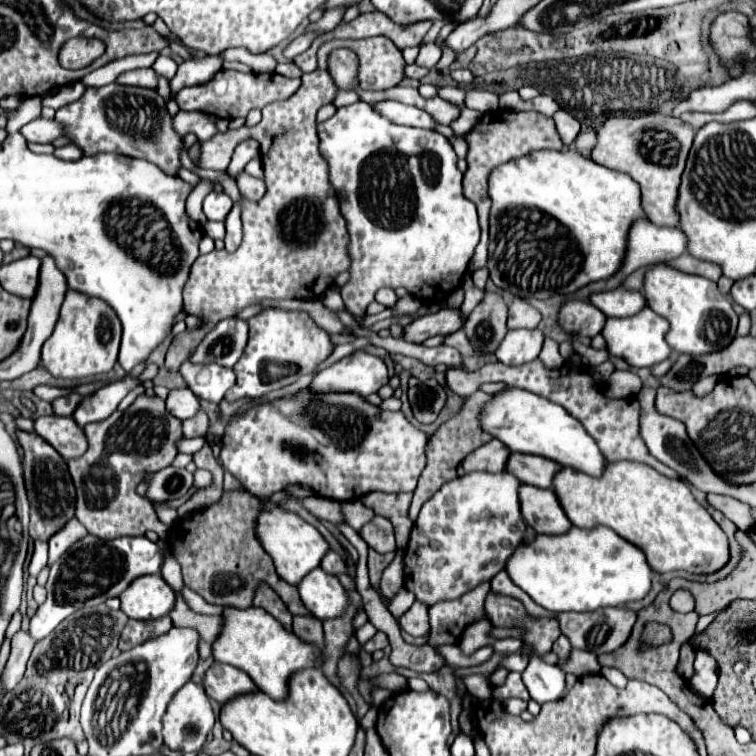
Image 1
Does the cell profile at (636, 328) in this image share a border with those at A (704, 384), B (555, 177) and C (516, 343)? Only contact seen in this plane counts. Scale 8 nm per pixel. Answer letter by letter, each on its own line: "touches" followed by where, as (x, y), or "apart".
A: apart
B: apart
C: apart

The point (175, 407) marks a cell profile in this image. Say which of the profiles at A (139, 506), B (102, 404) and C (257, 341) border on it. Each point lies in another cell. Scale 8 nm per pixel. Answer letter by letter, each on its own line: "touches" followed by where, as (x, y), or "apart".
A: touches (171, 412)
B: apart
C: apart

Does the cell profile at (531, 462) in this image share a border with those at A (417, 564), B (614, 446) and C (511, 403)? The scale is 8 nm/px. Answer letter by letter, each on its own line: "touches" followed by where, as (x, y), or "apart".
A: touches (514, 476)
B: apart
C: touches (539, 455)

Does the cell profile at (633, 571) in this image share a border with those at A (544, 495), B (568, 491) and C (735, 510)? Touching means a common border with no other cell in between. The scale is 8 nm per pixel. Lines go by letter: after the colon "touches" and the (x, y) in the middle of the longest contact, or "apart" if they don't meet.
A: touches (554, 535)
B: touches (622, 538)
C: apart

